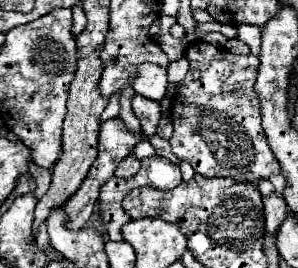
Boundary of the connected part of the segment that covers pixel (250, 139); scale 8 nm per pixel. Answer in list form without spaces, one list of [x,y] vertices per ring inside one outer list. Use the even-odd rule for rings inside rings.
[[[195,40],[185,50],[185,58],[189,60],[189,74],[179,84],[179,92],[175,94],[171,108],[173,136],[169,144],[173,148],[173,154],[179,160],[189,162],[195,172],[207,178],[231,176],[237,182],[255,184],[257,180],[279,172],[281,166],[265,140],[259,100],[253,92],[257,56],[237,56],[223,48]],[[193,70],[201,72],[197,80],[191,76]],[[227,74],[241,74],[241,82],[225,84]]]

